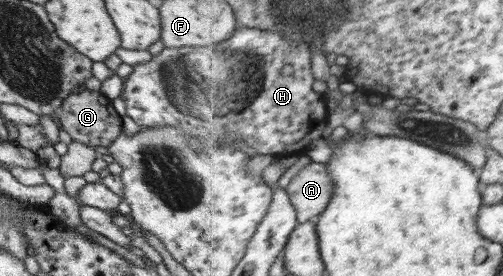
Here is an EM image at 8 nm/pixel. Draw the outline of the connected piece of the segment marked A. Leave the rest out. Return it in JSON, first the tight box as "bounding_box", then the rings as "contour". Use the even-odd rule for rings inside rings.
{"bounding_box":[287,162,335,223],"contour":[[[313,162],[299,169],[287,187],[299,223],[307,223],[327,209],[334,197],[335,182],[326,163]]]}

